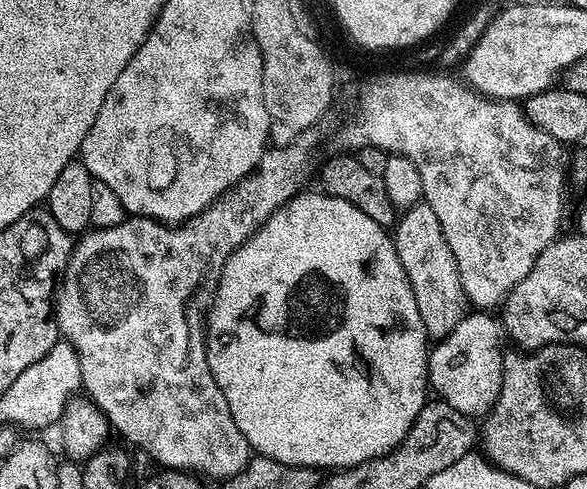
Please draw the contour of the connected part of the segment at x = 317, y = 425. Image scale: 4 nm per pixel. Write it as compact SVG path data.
M324 191L316 192L298 192L297 196L280 205L261 224L257 235L247 239L229 256L217 280L215 300L205 319L205 350L211 375L231 407L231 419L235 419L235 427L243 431L254 454L279 459L279 463L288 465L336 471L387 456L407 435L427 400L425 389L427 393L431 341L420 319L415 293L396 254L390 230L375 223L371 215L363 215L355 203L347 203L347 199L332 197Z

